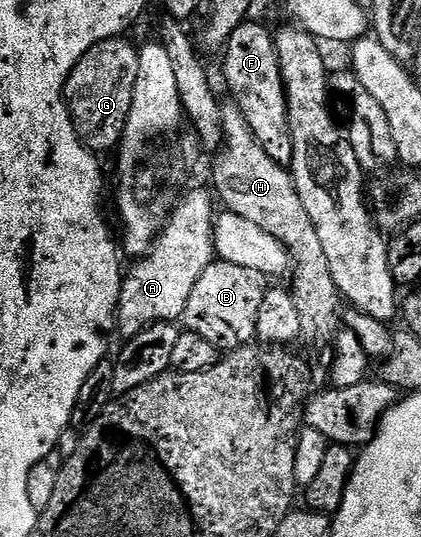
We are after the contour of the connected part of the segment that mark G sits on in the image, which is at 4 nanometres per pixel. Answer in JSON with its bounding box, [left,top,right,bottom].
[65,37,139,152]

